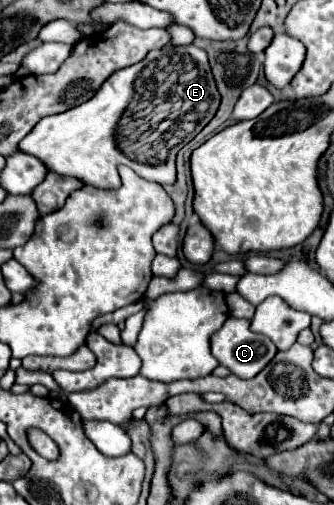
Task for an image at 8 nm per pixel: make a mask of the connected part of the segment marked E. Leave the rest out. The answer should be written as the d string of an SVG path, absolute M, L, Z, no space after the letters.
M166 45L164 49L150 51L140 63L116 71L102 83L94 97L60 115L44 117L26 137L20 141L20 151L40 157L46 167L58 175L78 177L84 185L100 189L116 189L120 183L118 165L128 165L140 177L156 181L160 185L176 181L176 153L190 139L200 133L216 115L220 105L220 93L210 73L208 55L196 45Z

